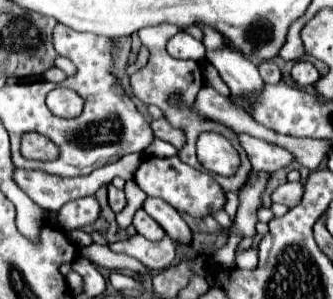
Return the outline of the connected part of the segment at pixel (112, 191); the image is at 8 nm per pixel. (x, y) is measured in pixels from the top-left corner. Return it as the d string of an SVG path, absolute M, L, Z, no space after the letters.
M109 185L107 189L109 189L109 207L111 207L115 213L123 211L123 207L125 207L125 193L119 191L119 189L113 187L113 185Z

